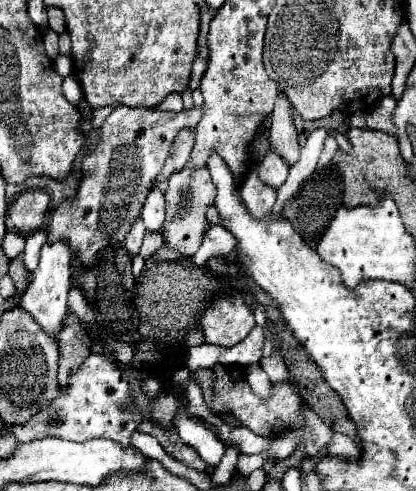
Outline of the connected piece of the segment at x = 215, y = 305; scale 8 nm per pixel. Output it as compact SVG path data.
M228 292L216 298L200 318L208 344L230 348L244 340L254 324L252 310L244 304L244 296Z

